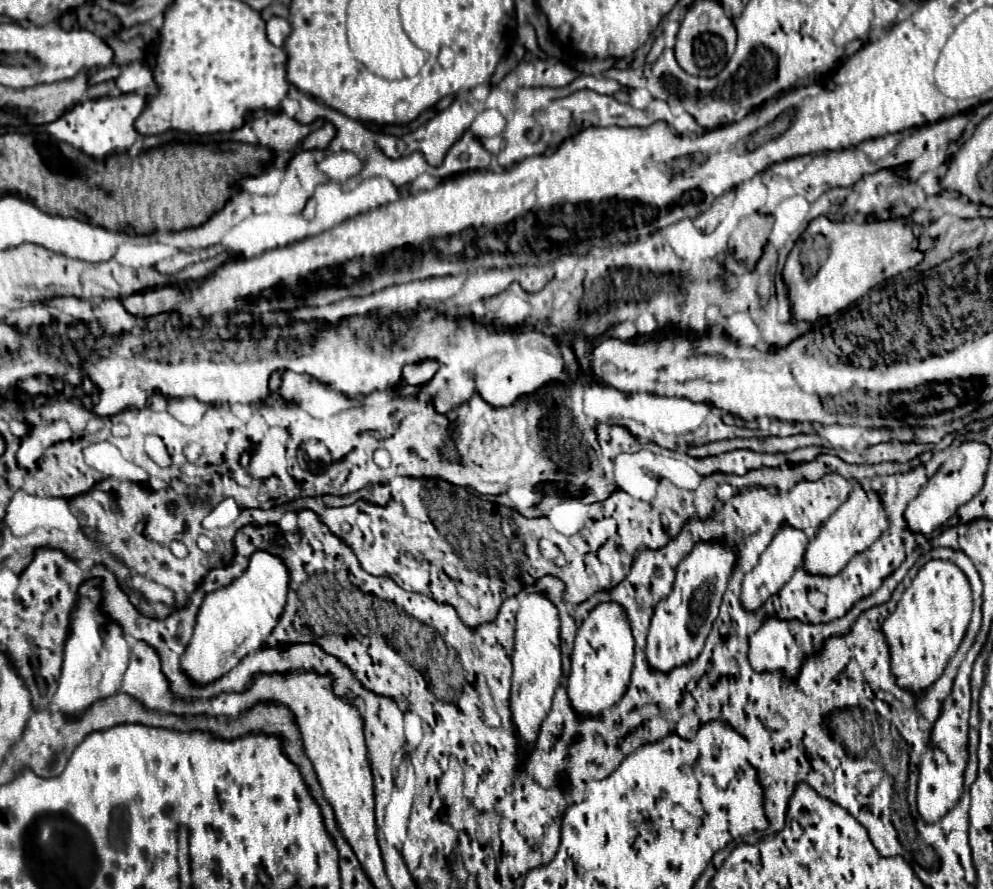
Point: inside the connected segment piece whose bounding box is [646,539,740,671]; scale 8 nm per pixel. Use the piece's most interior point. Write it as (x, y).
(681, 622)

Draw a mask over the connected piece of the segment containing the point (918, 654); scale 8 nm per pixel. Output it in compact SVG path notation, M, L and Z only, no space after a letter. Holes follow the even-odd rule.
M932 559L918 571L918 581L912 581L896 609L900 609L900 615L910 617L918 615L920 611L930 611L930 617L920 617L920 625L914 627L914 635L898 633L896 641L892 641L892 673L898 677L898 685L912 691L922 691L940 677L946 661L956 653L964 637L972 615L968 579L952 561ZM930 597L934 597L934 605L930 605Z

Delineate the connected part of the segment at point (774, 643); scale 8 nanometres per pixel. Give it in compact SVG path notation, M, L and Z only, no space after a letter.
M904 561L892 575L888 575L888 577L884 579L882 587L880 587L876 593L872 593L872 595L868 595L868 597L864 597L864 599L860 599L844 617L834 619L834 621L830 621L830 623L818 623L818 625L806 623L806 625L804 625L802 621L796 621L796 619L786 621L786 619L774 617L774 615L772 615L772 617L766 617L766 619L764 619L764 625L762 625L760 629L756 629L756 631L748 637L748 661L750 661L752 669L754 669L754 671L776 671L776 669L782 669L784 673L790 673L790 677L794 677L794 675L800 671L802 659L804 659L806 655L810 655L810 653L816 653L826 637L838 635L838 633L846 633L848 627L854 623L856 615L860 615L864 609L868 609L868 607L872 607L872 605L880 605L880 603L888 601L890 595L892 595L892 591L894 591L896 585L904 579L906 573L908 573L908 561Z

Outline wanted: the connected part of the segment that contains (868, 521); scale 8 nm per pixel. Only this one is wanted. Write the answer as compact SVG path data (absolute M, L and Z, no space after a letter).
M856 485L850 497L830 515L830 519L816 533L818 537L816 543L820 541L822 547L814 547L814 539L808 543L804 555L804 569L814 575L836 575L840 569L846 567L846 563L854 555L868 549L886 529L888 529L888 515L882 497L876 491L866 491L860 485Z

